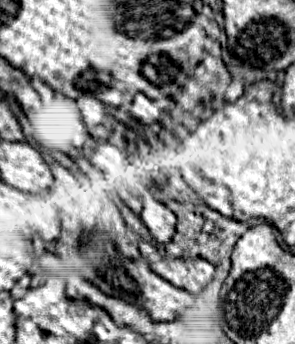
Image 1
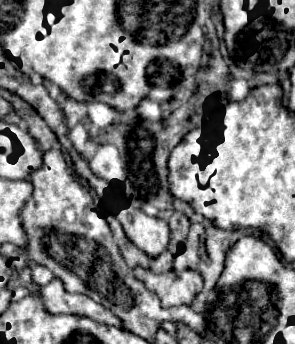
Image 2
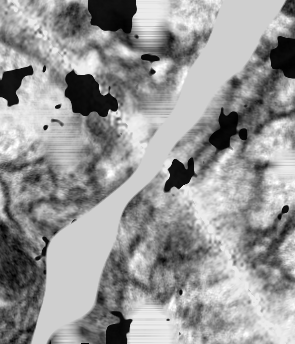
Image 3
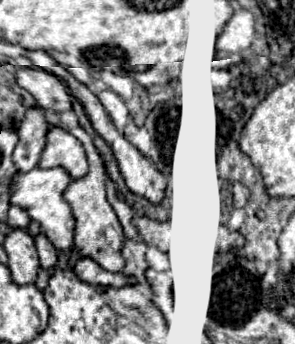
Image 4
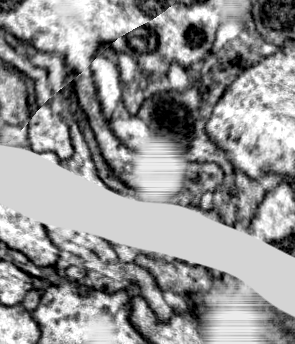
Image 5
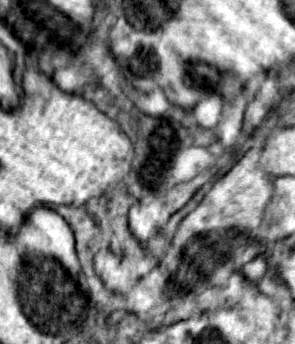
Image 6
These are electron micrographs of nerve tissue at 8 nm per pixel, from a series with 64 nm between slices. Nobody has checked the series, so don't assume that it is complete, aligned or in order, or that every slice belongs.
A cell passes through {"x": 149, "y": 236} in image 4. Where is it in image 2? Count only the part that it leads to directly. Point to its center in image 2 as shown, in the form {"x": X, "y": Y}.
{"x": 174, "y": 289}

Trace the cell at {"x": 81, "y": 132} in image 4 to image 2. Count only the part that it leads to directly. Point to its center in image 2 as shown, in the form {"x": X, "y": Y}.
{"x": 66, "y": 234}

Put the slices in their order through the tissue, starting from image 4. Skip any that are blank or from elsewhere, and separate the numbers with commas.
4, 5, 3, 1, 6, 2

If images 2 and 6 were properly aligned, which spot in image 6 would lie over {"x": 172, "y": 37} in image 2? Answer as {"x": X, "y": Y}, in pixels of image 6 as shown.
{"x": 140, "y": 27}

